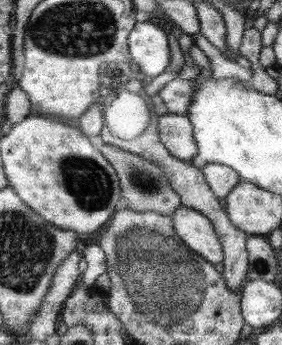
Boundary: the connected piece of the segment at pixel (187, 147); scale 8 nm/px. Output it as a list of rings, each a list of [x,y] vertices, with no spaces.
[[[164,114],[159,116],[158,134],[168,152],[181,161],[191,162],[198,154],[193,126],[187,116]]]

